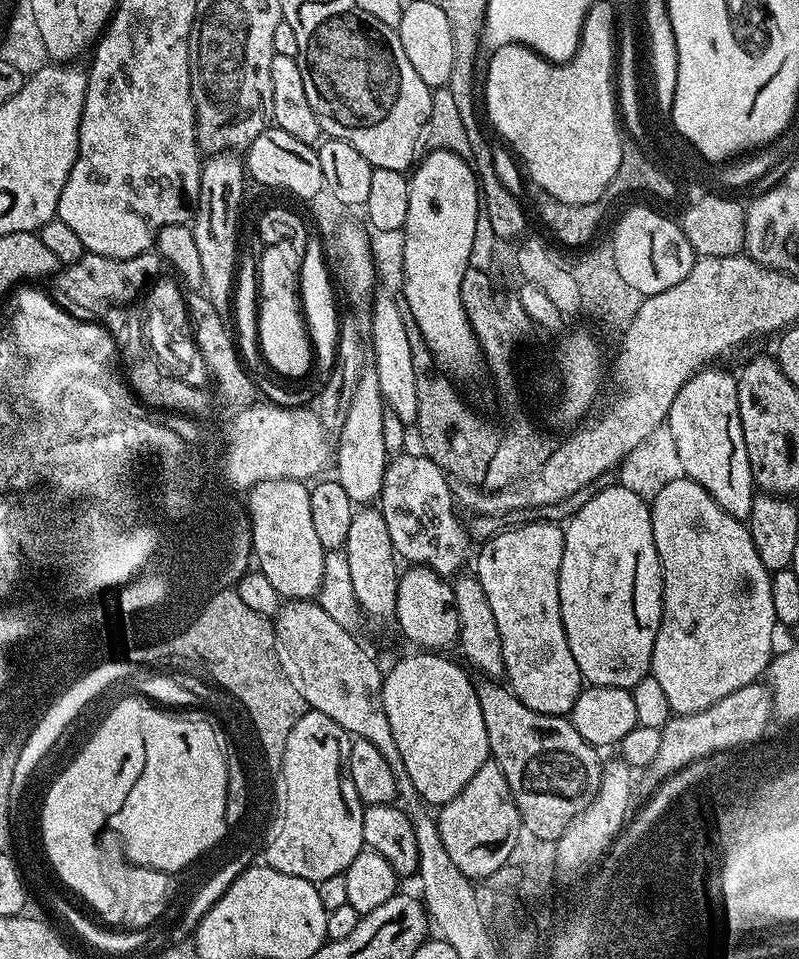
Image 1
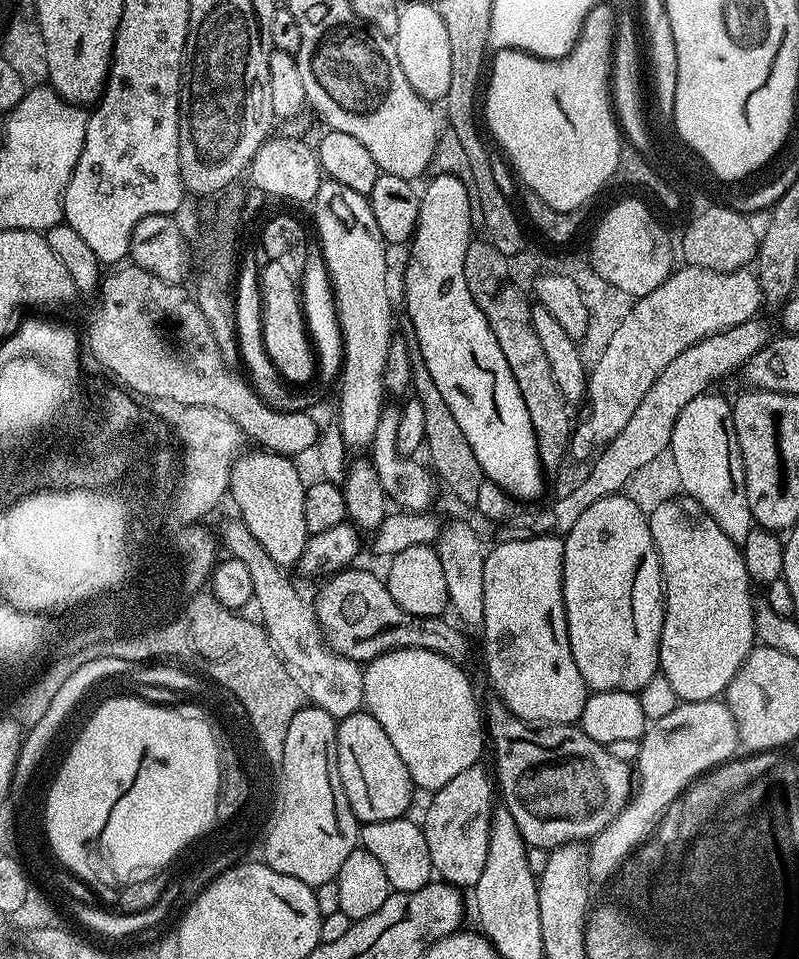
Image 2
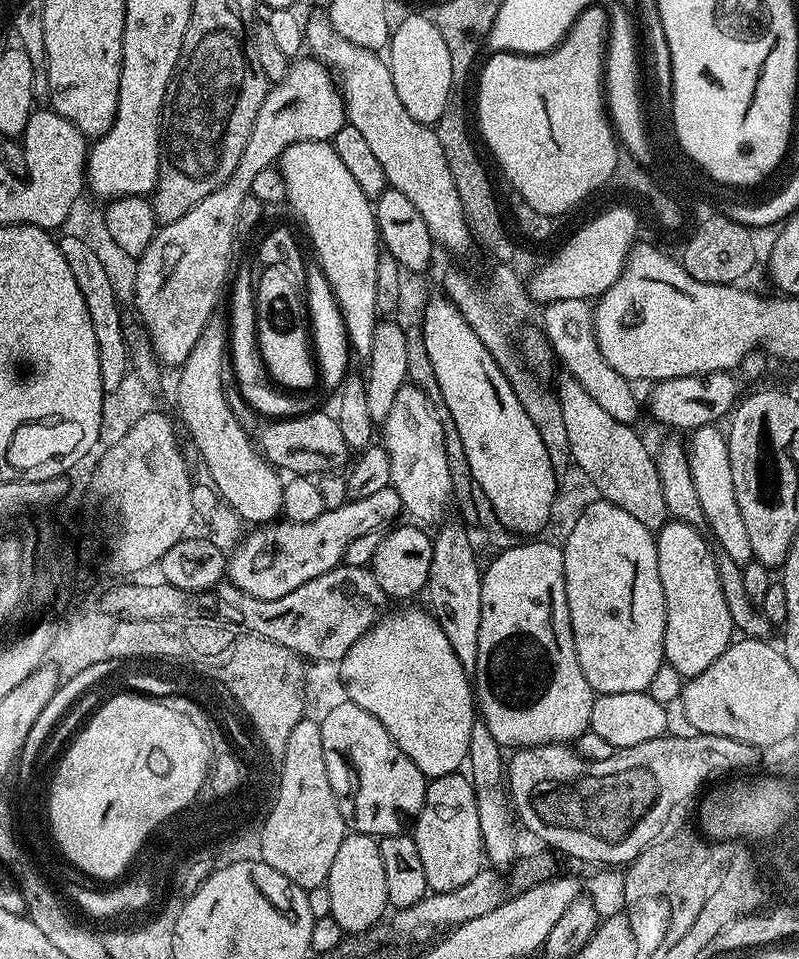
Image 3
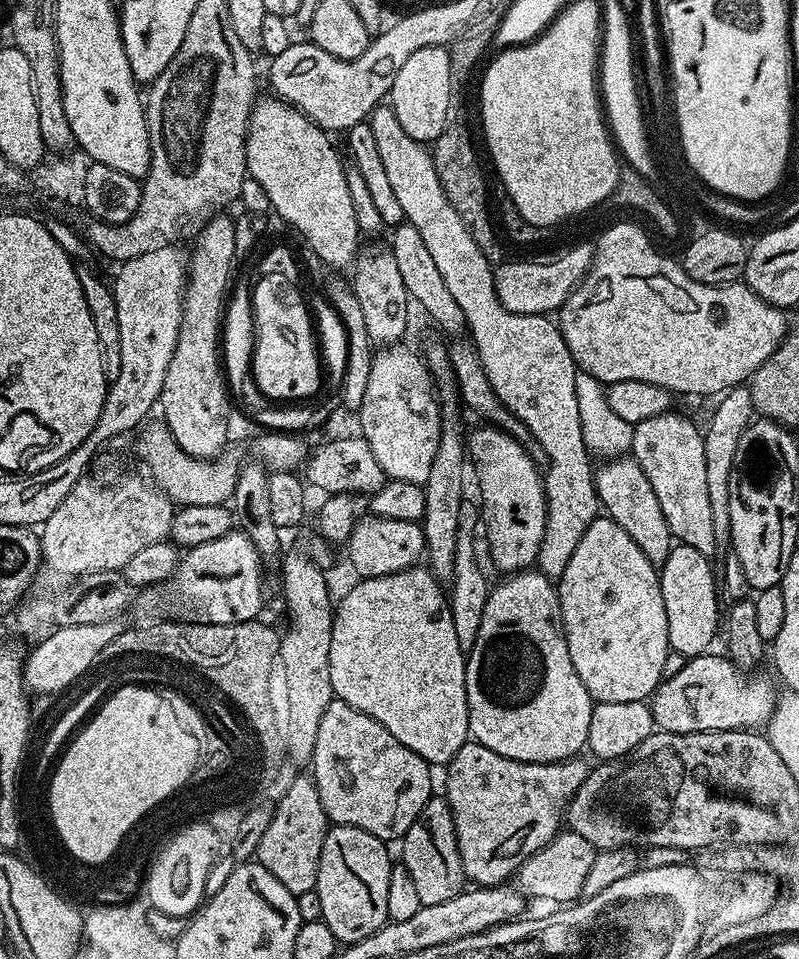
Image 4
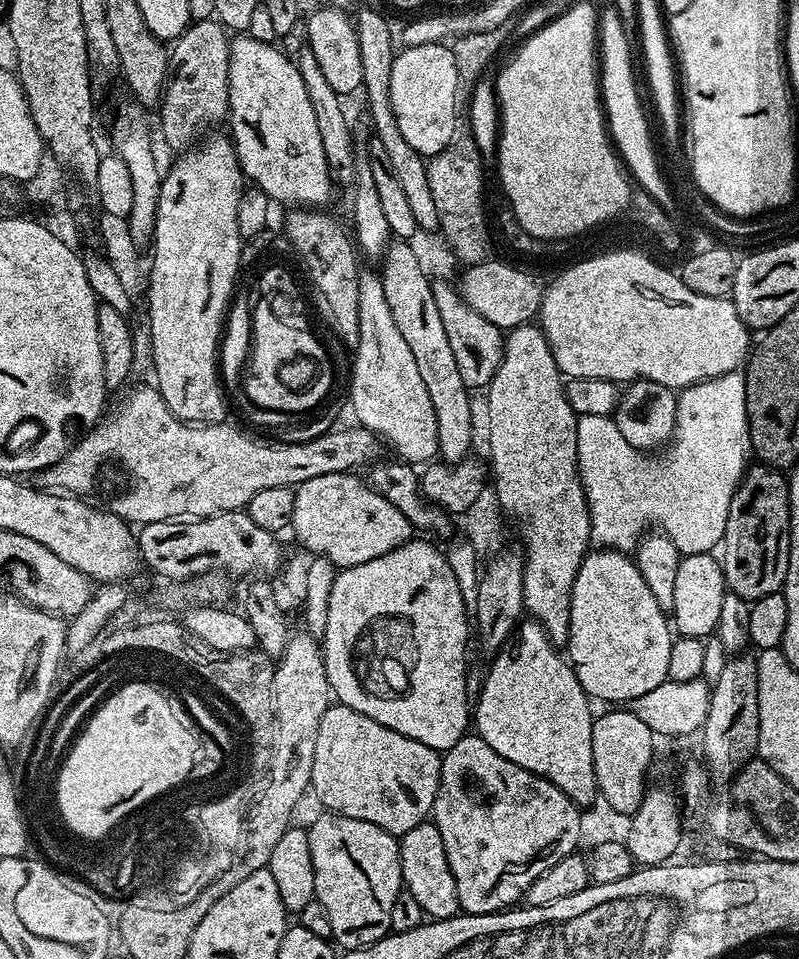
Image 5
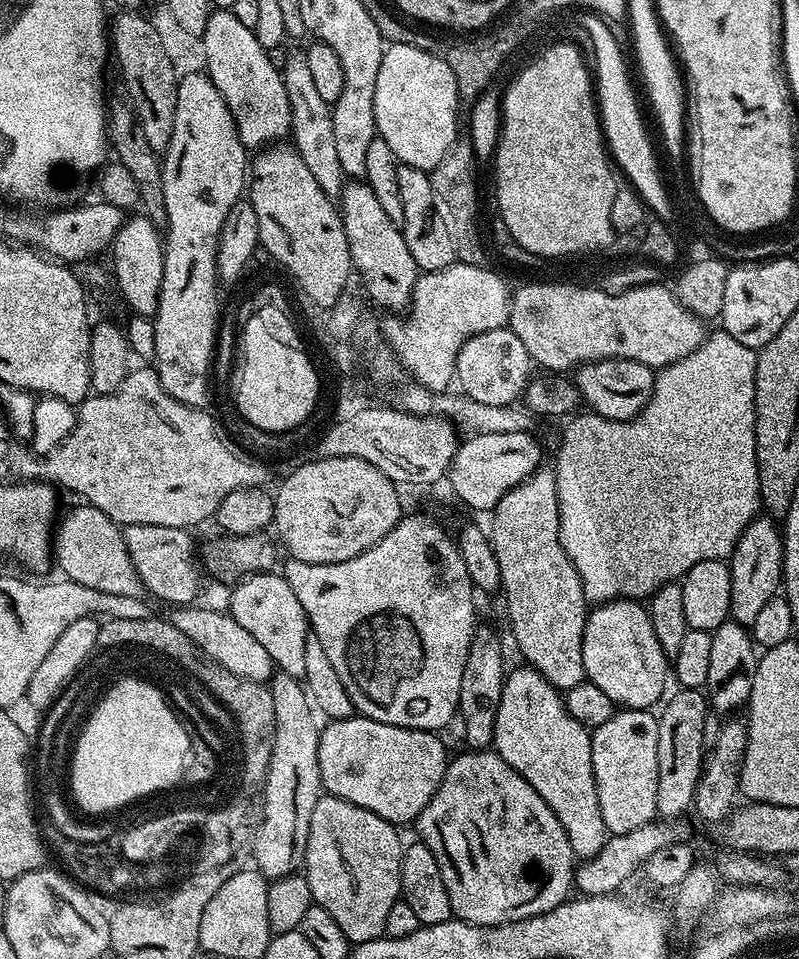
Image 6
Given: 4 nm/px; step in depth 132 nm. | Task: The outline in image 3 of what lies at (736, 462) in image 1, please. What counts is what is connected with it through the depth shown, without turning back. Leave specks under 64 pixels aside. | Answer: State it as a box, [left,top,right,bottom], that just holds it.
[686,426,753,566]

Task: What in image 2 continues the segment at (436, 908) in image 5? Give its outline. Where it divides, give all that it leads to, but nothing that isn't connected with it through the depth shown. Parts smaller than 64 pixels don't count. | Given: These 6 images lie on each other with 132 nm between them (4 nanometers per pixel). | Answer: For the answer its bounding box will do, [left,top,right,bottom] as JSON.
[422,766,494,890]

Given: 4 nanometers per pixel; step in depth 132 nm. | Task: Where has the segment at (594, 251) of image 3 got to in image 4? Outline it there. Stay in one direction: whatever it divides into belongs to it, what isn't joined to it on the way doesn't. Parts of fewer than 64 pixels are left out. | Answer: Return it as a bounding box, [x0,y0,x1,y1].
[495,243,594,316]

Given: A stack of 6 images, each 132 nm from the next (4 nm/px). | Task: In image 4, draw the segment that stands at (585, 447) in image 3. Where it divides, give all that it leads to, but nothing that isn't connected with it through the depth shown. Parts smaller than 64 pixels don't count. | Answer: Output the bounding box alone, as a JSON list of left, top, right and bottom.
[596,456,674,566]

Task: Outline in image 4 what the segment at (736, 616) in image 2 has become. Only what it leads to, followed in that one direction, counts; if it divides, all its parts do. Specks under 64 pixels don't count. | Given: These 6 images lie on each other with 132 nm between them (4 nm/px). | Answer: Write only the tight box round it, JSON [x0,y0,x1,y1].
[659,543,722,658]

